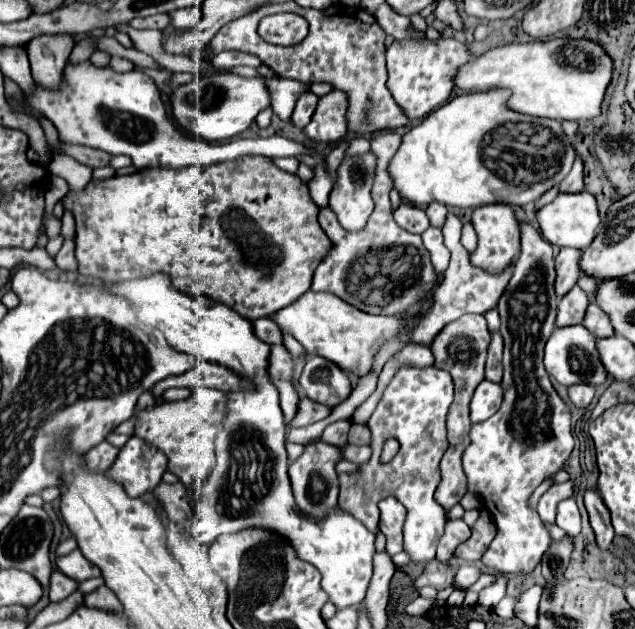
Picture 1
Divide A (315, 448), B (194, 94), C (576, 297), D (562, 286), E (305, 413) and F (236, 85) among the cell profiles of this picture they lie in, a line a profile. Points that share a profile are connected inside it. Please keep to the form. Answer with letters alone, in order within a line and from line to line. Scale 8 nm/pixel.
A
B F
C
D
E

